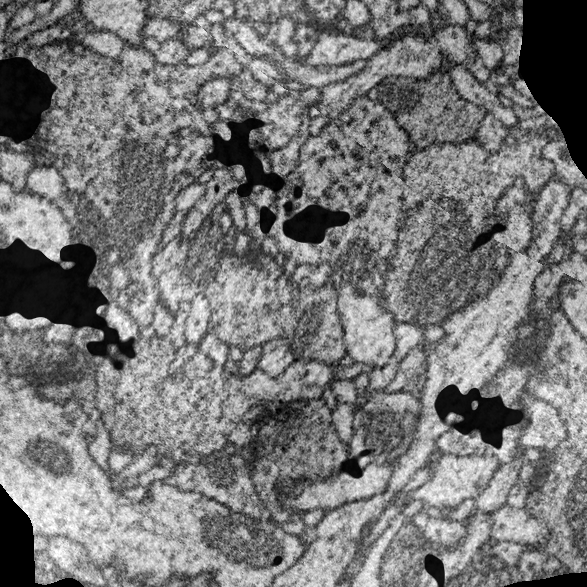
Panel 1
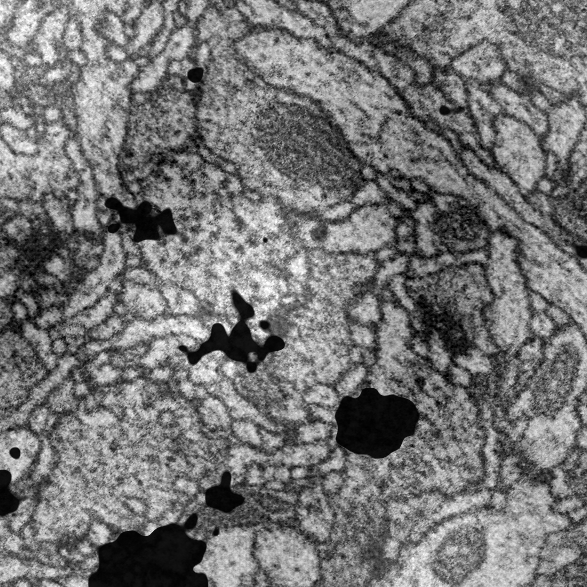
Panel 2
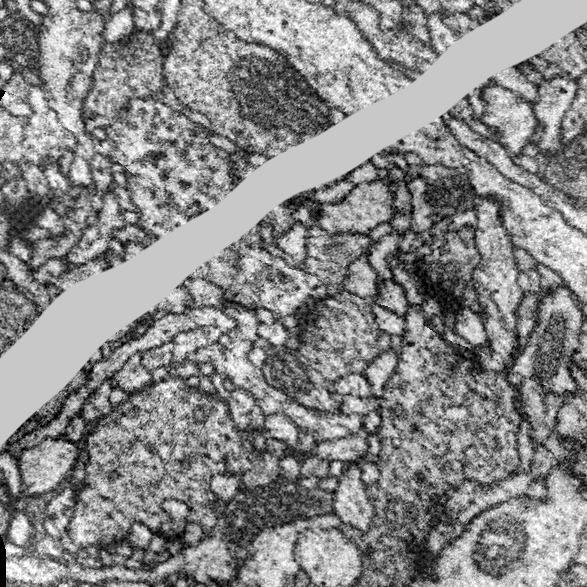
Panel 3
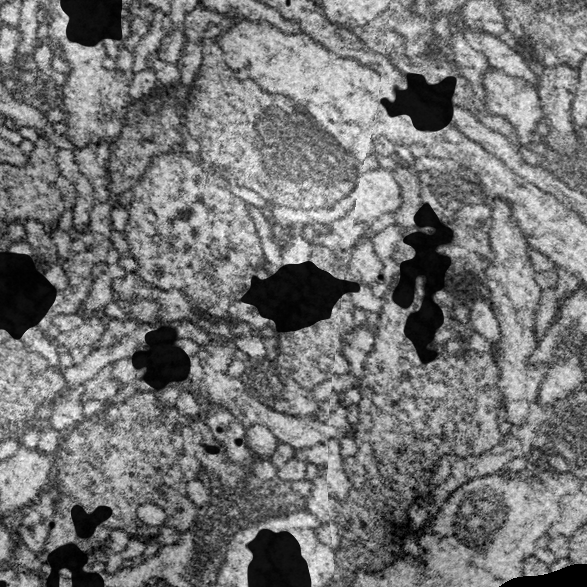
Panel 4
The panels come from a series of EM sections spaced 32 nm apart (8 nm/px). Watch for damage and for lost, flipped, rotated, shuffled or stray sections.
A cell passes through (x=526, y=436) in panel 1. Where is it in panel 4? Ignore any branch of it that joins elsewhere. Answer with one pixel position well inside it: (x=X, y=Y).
(x=484, y=12)

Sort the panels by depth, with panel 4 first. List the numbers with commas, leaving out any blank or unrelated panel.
4, 3, 2, 1

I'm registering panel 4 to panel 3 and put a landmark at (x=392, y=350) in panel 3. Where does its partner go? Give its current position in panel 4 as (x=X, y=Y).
(x=370, y=328)

